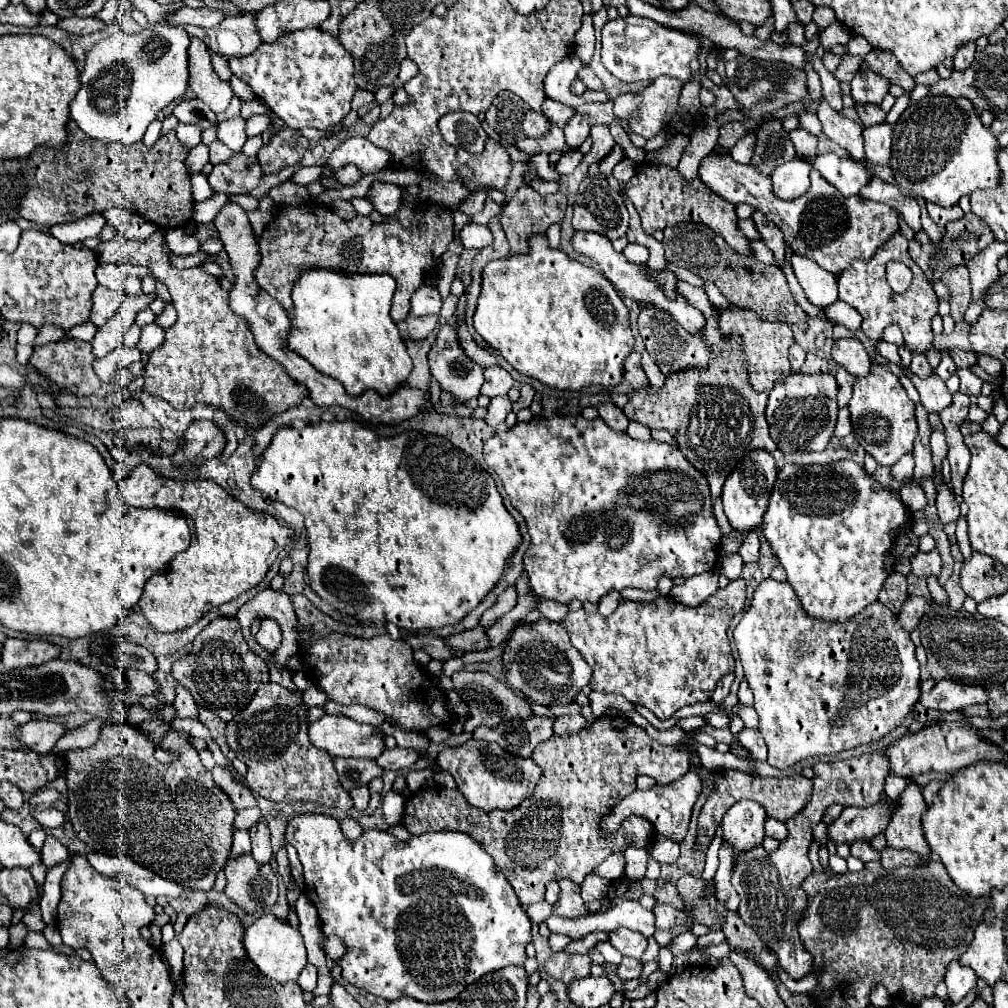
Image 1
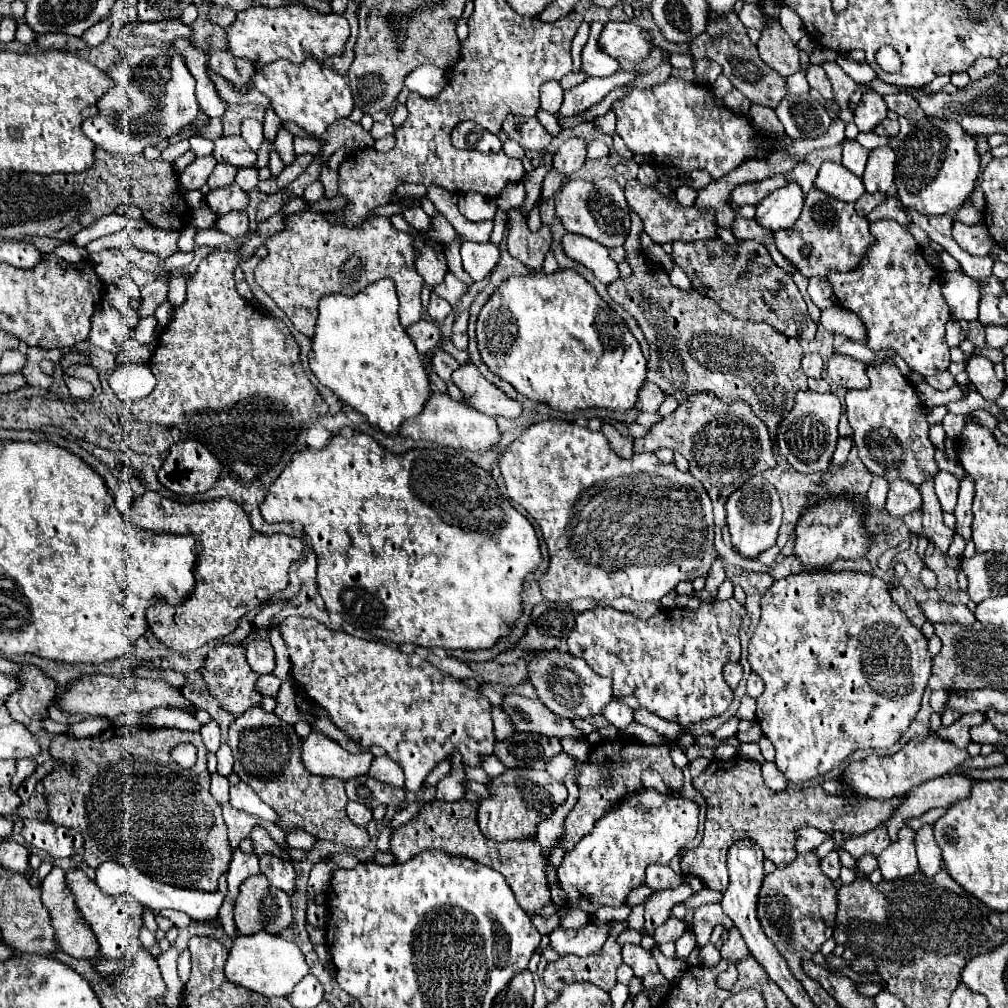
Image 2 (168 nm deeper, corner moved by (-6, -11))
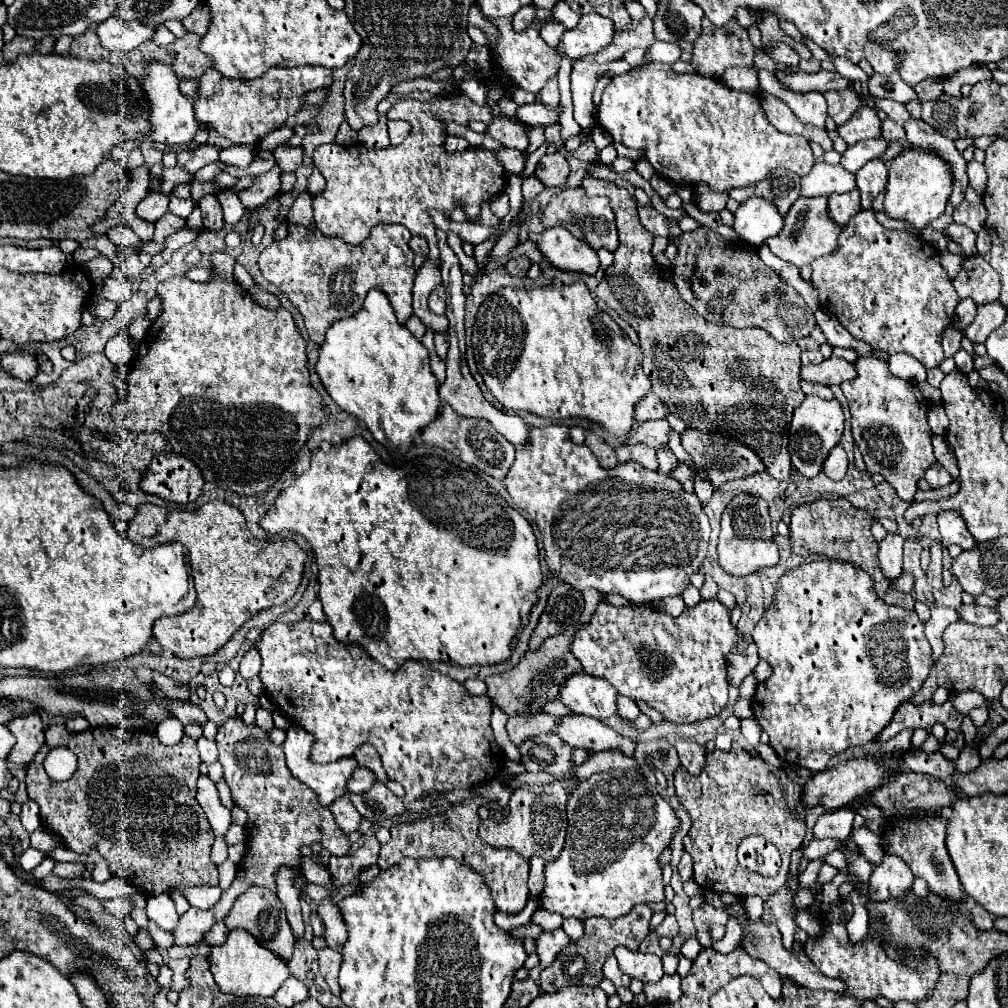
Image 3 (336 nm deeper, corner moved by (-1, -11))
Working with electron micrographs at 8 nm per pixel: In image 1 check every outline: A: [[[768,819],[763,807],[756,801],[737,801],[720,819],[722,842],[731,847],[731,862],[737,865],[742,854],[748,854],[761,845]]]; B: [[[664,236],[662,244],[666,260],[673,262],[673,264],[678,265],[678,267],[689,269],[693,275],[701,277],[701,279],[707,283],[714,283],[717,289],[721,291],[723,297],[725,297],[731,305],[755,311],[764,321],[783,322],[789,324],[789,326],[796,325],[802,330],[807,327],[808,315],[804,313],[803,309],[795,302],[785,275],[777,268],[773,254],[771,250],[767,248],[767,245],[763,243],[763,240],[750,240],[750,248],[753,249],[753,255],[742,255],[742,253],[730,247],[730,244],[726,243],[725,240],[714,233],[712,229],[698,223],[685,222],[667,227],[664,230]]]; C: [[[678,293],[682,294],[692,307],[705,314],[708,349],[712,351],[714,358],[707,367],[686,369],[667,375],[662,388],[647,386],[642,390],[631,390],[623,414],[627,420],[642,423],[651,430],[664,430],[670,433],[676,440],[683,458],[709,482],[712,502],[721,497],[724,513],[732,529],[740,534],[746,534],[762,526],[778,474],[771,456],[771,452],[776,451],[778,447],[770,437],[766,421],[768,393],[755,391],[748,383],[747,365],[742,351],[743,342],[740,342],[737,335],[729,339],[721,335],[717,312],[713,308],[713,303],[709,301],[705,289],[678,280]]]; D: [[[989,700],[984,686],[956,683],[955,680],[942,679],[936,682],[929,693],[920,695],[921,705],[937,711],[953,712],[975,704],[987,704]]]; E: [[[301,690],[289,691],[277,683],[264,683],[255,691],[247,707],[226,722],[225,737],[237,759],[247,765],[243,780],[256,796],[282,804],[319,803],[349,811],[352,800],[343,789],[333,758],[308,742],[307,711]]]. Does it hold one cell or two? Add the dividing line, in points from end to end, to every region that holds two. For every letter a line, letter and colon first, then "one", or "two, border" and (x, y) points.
A: one
B: two, border (752, 255), (764, 262), (775, 265)
C: two, border (770, 452), (762, 449), (752, 450), (726, 477), (720, 496)
D: one
E: one

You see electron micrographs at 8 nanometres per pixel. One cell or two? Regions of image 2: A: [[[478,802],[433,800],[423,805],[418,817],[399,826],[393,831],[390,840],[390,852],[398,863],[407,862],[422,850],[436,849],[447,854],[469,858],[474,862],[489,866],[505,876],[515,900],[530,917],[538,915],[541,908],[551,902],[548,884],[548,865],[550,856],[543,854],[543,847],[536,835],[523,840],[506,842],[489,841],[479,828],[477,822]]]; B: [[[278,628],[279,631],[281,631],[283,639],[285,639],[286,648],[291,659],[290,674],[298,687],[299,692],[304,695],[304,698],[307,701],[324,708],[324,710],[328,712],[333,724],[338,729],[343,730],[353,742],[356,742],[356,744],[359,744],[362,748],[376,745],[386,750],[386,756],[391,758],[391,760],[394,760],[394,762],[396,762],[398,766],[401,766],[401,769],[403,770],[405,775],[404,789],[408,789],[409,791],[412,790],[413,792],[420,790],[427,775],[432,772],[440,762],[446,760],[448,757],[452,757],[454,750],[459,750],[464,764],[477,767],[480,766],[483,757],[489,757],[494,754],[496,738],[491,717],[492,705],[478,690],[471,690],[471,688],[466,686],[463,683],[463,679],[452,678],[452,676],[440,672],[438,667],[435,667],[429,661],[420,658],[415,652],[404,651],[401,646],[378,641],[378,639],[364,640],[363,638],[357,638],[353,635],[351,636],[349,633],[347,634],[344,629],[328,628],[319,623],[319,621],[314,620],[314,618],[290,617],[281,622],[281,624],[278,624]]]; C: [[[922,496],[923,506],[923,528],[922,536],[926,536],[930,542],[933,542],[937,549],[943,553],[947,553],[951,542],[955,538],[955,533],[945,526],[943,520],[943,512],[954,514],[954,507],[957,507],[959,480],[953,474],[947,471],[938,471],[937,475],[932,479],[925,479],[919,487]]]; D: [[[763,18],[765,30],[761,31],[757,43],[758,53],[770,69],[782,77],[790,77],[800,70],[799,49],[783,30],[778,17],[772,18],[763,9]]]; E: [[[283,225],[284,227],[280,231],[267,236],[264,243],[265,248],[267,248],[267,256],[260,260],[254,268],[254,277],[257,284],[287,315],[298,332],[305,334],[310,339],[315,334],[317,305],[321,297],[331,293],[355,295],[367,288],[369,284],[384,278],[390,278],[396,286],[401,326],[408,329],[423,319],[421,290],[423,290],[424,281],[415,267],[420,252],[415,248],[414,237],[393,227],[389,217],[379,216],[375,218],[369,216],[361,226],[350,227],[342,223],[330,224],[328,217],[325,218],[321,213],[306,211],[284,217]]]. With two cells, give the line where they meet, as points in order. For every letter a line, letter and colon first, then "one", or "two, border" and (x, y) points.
A: one
B: one
C: two, border (932, 479), (937, 501), (943, 511)
D: one
E: one

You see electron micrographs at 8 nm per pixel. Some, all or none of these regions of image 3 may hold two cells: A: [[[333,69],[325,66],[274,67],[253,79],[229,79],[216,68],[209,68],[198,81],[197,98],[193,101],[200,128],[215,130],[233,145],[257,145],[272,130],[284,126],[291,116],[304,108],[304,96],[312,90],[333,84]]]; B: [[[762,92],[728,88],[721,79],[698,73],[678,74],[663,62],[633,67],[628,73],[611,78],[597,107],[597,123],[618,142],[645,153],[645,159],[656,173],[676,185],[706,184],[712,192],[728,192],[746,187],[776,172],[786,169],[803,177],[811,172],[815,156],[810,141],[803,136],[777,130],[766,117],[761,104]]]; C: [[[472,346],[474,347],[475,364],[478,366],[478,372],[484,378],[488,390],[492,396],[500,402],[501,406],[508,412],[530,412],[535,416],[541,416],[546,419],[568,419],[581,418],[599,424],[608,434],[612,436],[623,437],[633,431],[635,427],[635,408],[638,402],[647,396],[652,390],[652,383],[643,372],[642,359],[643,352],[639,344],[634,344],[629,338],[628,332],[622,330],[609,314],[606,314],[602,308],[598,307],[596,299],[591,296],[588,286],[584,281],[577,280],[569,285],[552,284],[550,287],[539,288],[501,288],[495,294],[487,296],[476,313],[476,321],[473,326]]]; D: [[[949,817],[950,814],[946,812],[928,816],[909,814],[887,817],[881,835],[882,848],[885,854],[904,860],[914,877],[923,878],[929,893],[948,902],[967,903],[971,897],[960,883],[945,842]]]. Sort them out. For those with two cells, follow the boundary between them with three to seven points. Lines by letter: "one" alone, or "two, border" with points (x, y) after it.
A: one
B: one
C: one
D: one

